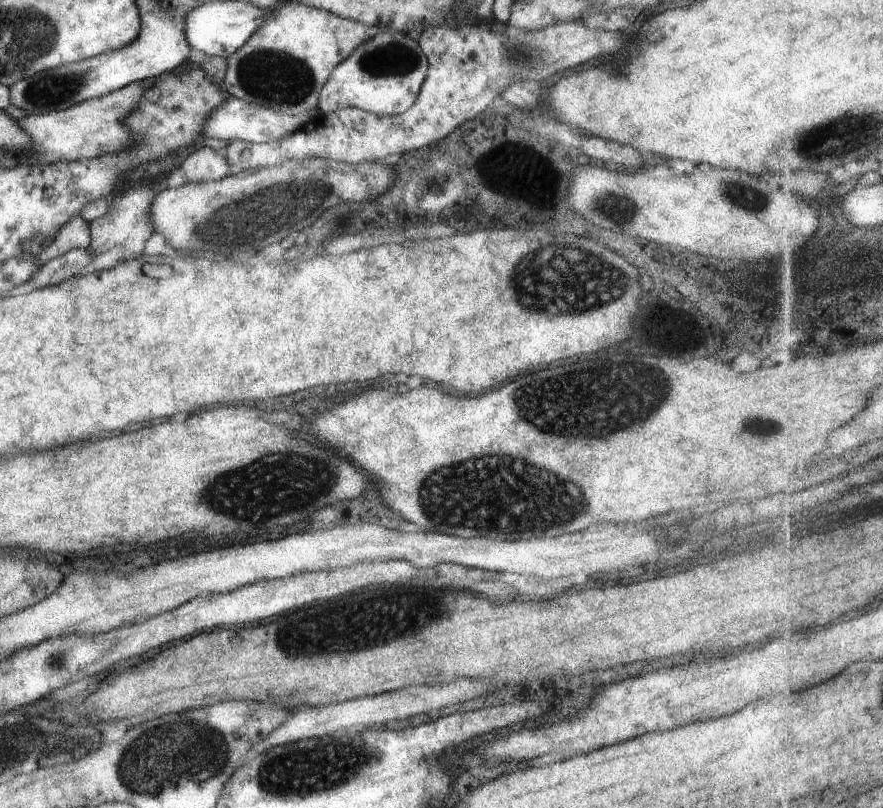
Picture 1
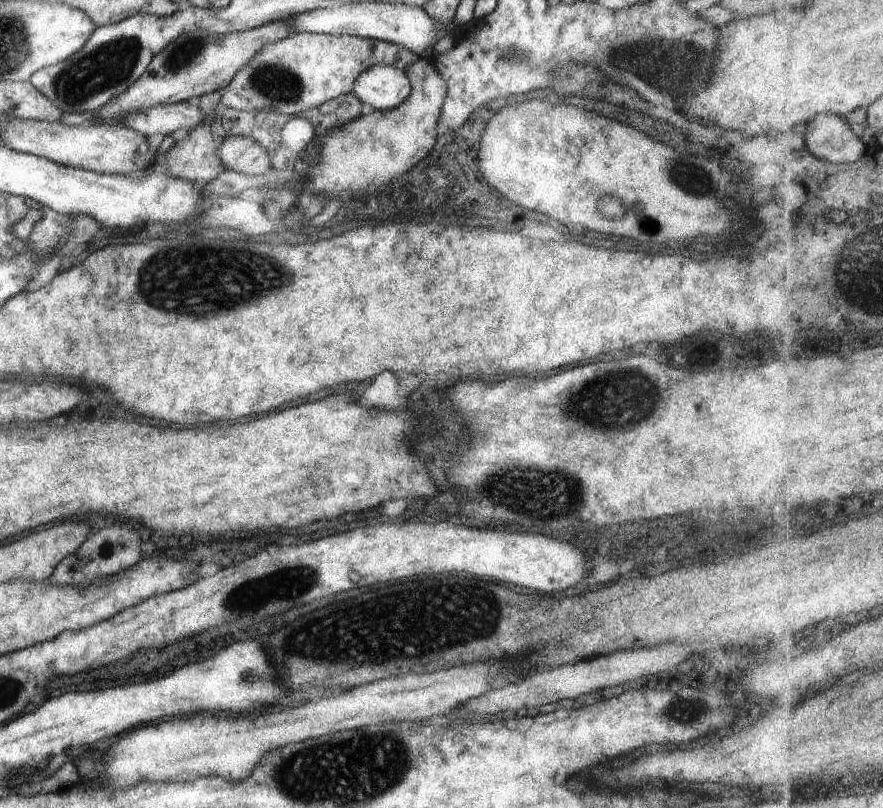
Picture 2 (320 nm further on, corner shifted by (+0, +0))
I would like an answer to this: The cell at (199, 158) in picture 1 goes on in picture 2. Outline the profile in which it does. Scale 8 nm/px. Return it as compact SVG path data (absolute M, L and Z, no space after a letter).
M225 136L216 148L218 159L227 170L249 176L263 174L271 167L268 152L255 139L244 136Z

